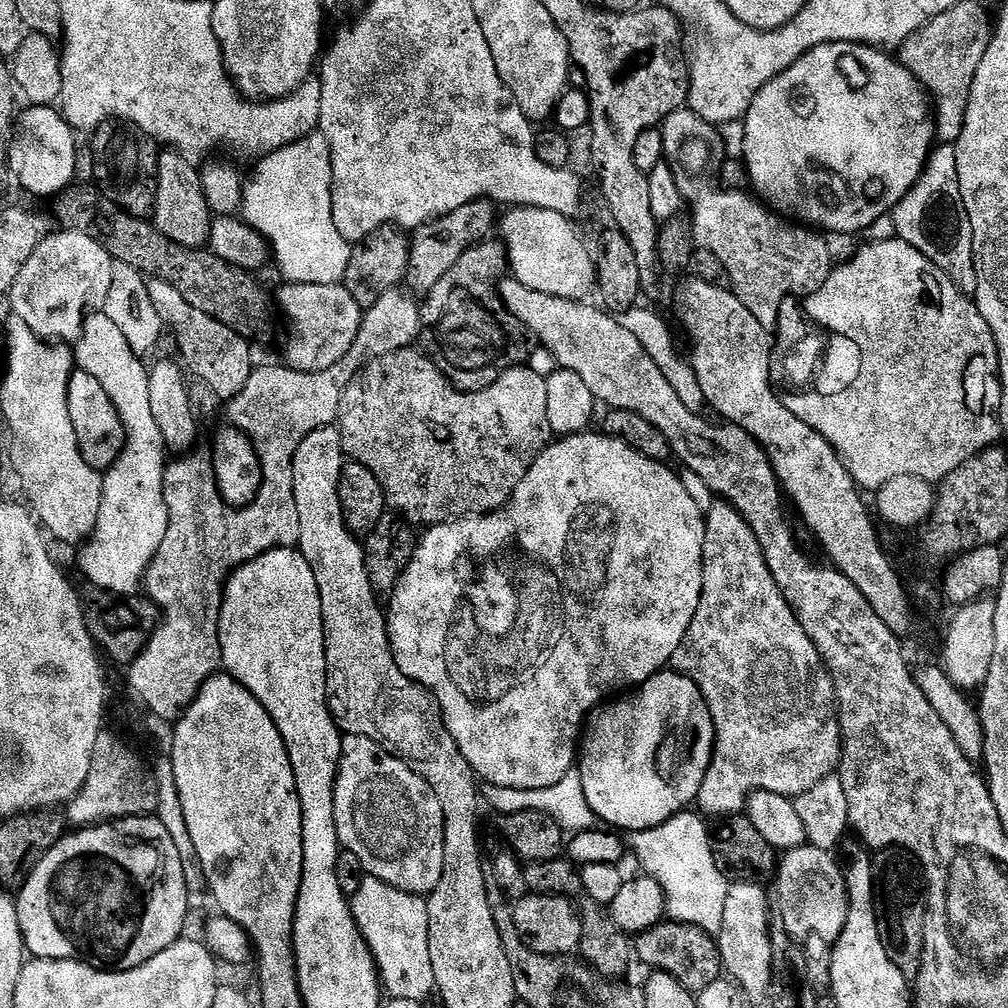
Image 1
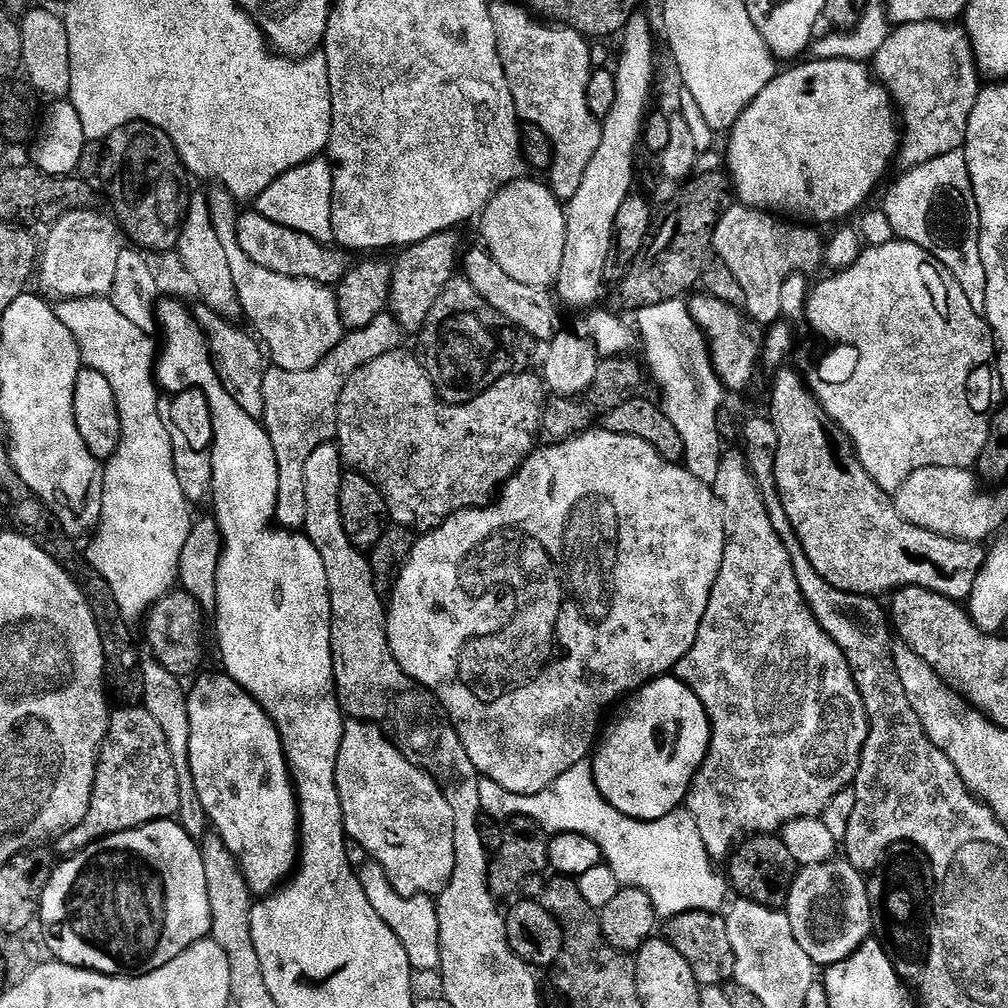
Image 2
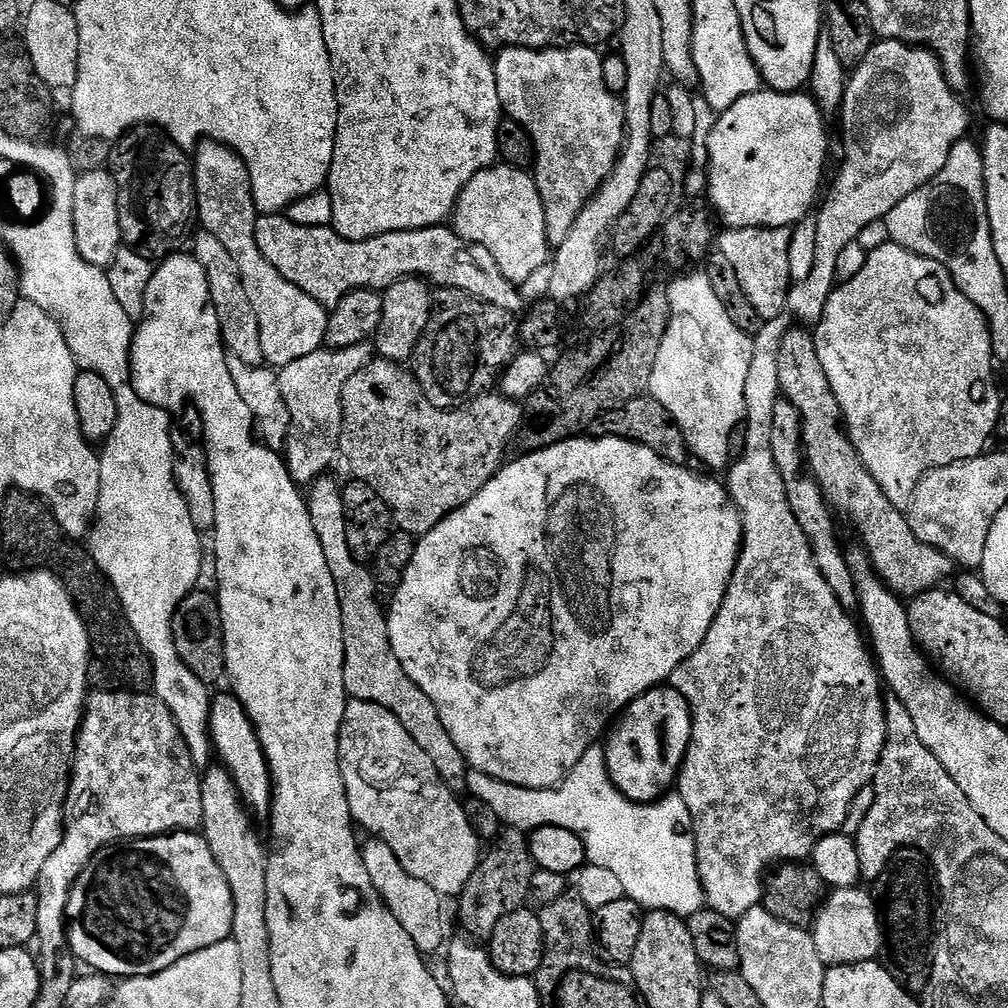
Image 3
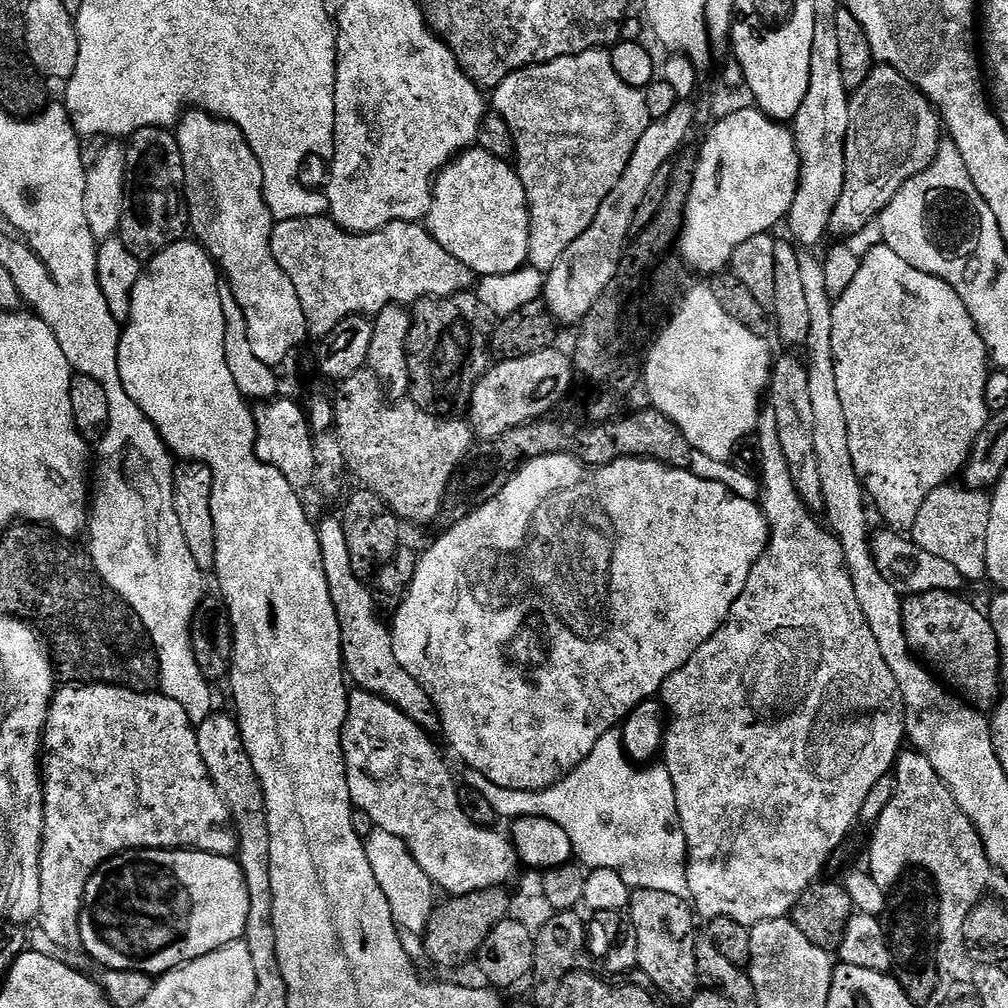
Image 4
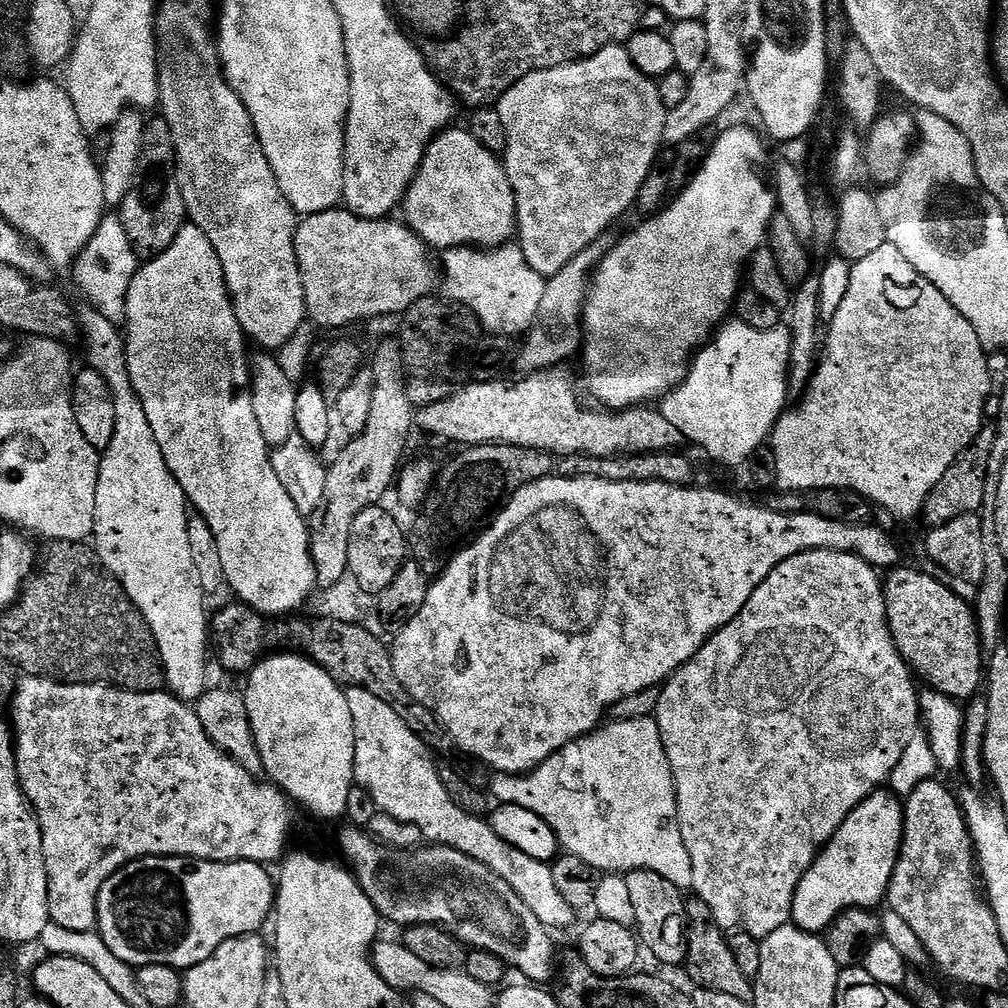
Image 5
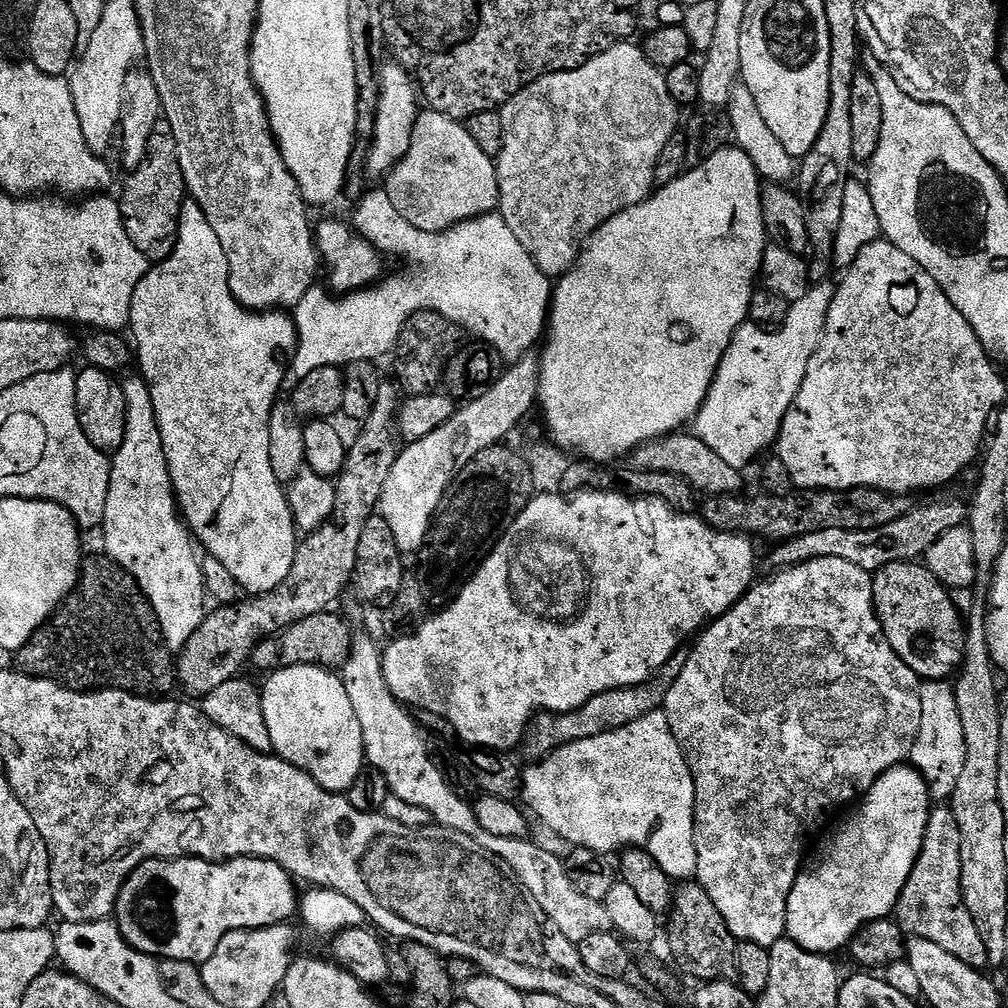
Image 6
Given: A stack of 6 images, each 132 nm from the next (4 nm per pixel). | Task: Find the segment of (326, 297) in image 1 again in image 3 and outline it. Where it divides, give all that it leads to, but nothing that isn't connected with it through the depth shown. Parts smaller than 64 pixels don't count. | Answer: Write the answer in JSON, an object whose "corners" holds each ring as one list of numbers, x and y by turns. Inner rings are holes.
{"corners":[[205,140,194,149,194,171,199,223,201,220,204,223,203,231,215,234,222,246,230,250,234,262,238,262,250,306,254,306,254,314,258,314,265,361,273,369,279,370,290,366,290,362,298,362,298,358,306,358,306,354,321,351,328,335,329,309,310,298,310,294,298,290,298,286,286,282,286,278,282,278,282,274,278,274,278,270,274,270,270,262,266,262,262,250,258,250,258,213,252,197,248,165,244,159,225,144,216,140]]}

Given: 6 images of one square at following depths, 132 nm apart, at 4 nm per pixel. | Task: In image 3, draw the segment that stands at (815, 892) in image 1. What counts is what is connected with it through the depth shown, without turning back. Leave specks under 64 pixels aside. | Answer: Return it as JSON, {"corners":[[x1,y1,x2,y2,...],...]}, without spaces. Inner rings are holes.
{"corners":[[863,887,838,888,827,893,822,907,814,917,814,923,810,928,810,935,814,946,818,950,818,958,826,966,838,964,861,964,867,960,876,960,879,957,880,947,883,949,886,944,886,932,882,927,882,912,872,901,868,892,863,892]]}

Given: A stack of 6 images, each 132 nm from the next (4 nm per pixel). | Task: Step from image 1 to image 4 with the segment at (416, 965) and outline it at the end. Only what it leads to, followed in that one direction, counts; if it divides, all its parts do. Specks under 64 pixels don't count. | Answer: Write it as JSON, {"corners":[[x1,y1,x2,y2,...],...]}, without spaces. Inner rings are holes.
{"corners":[[375,828,364,840,364,849,366,858,370,858,374,878,378,878,378,886,382,886,386,902,390,902,390,910,396,919,397,928,404,934,423,934,427,931,430,918,436,909,438,889,410,852,410,846,402,842,402,838,398,838,397,835,390,834,390,830]]}

